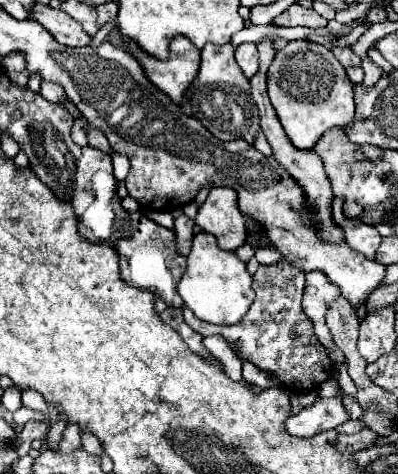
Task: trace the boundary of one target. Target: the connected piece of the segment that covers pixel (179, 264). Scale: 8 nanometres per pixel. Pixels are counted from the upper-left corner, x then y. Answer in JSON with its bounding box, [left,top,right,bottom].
[79,199,185,309]

